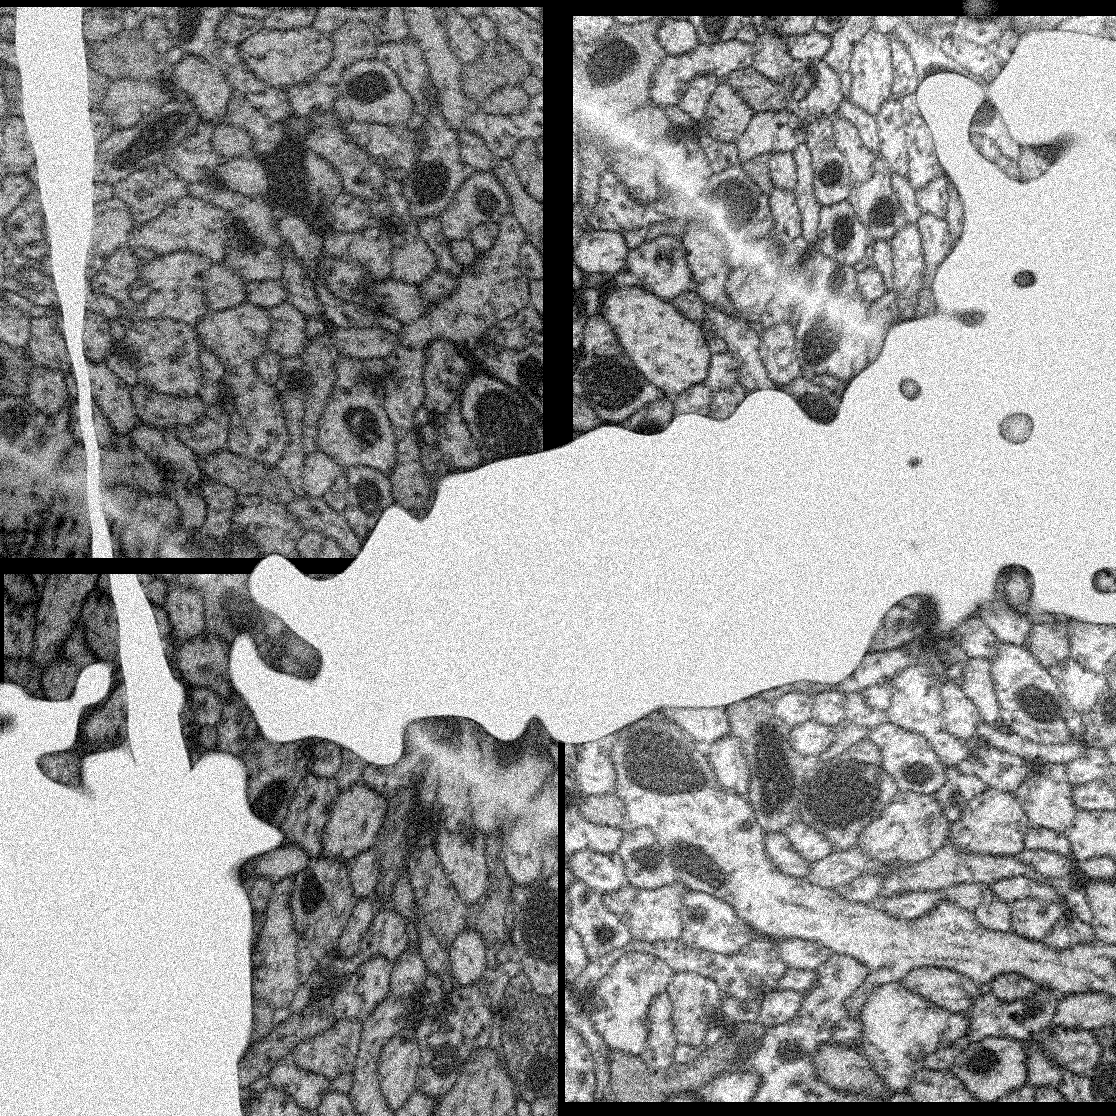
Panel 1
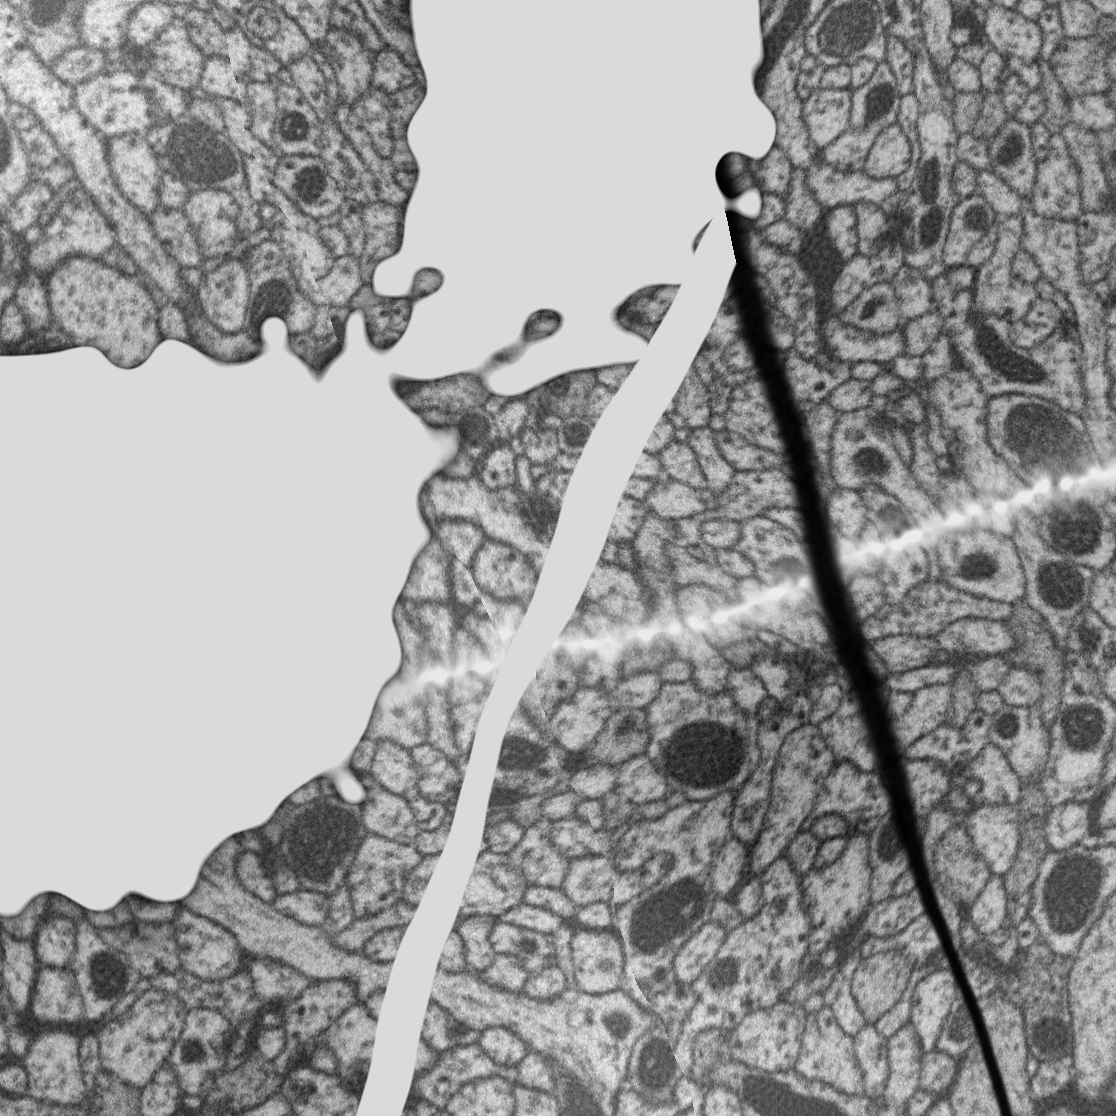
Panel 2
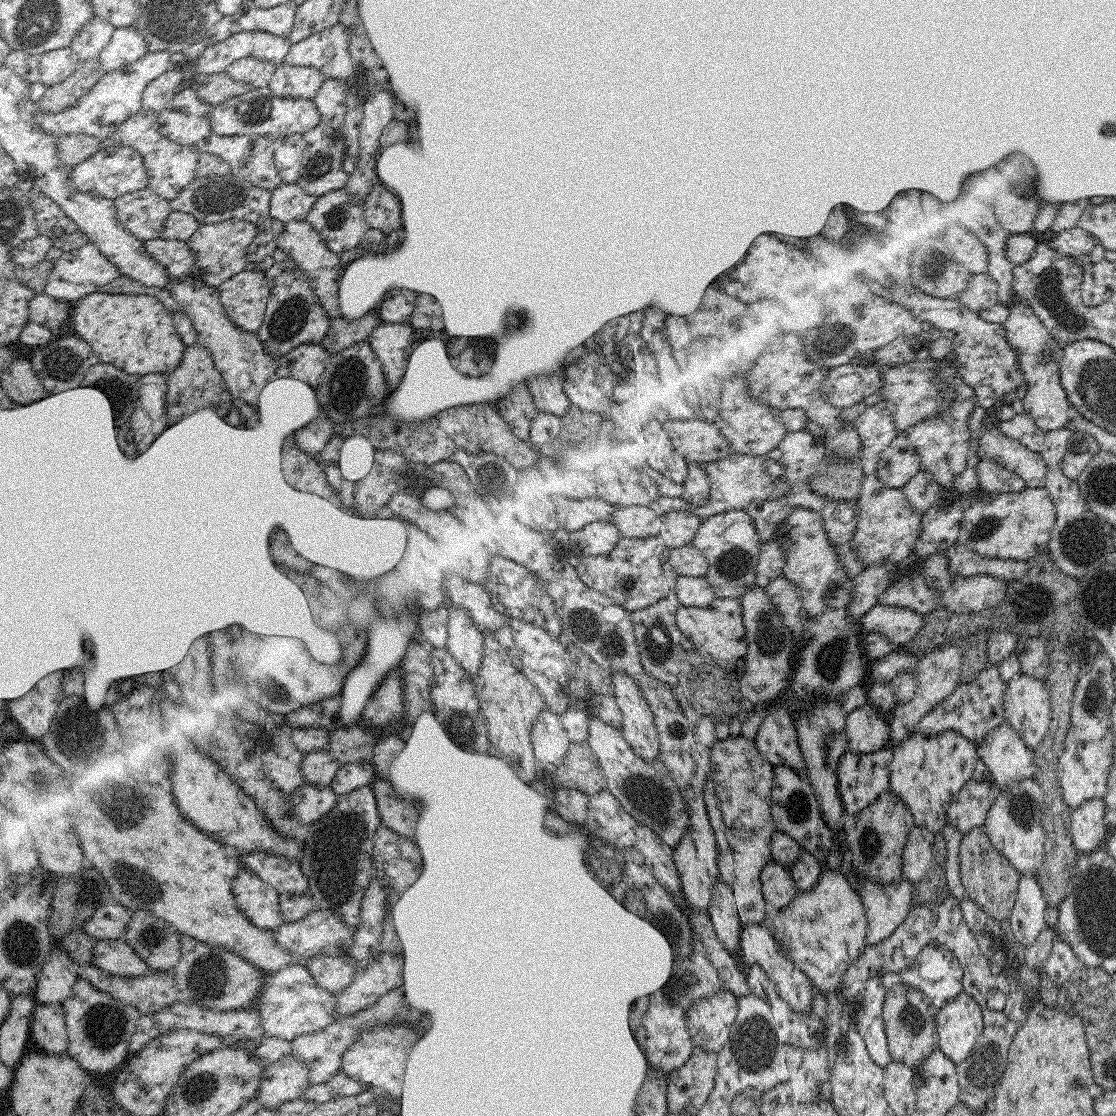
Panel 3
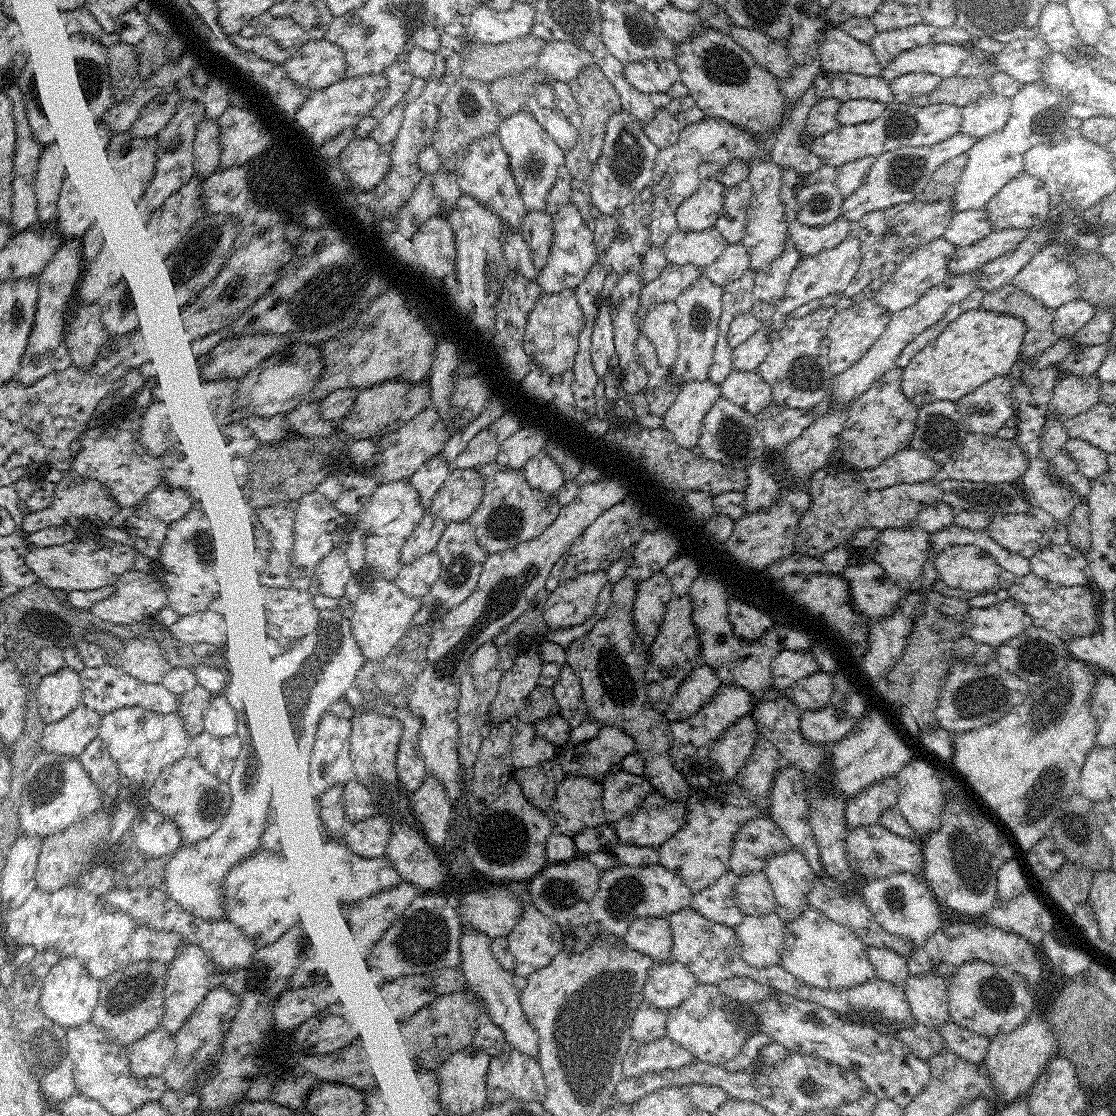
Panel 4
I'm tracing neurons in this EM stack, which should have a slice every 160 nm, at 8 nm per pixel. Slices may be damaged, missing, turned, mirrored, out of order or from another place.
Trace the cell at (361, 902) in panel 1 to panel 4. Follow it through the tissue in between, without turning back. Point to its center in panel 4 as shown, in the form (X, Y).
(302, 683)

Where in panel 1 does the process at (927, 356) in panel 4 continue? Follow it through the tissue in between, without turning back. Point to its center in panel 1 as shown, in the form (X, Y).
(669, 351)

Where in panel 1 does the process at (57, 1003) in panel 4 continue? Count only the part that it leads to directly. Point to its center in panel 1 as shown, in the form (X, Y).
(398, 1067)

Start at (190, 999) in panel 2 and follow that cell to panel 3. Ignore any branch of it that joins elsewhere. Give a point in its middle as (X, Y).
(240, 1027)

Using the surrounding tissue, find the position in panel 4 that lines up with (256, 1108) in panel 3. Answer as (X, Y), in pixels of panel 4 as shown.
(952, 1022)

